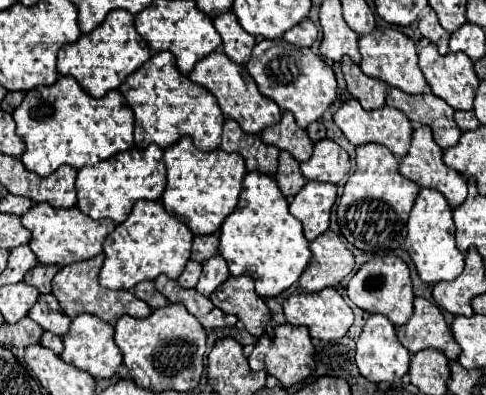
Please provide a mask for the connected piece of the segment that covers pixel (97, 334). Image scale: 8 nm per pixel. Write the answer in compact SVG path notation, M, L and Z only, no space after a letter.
M79 314L77 318L71 320L69 326L69 334L65 334L63 338L63 354L61 358L85 372L89 372L93 378L111 378L115 374L115 370L119 368L119 364L123 362L121 350L117 350L115 342L113 342L113 326L97 316L91 314Z

